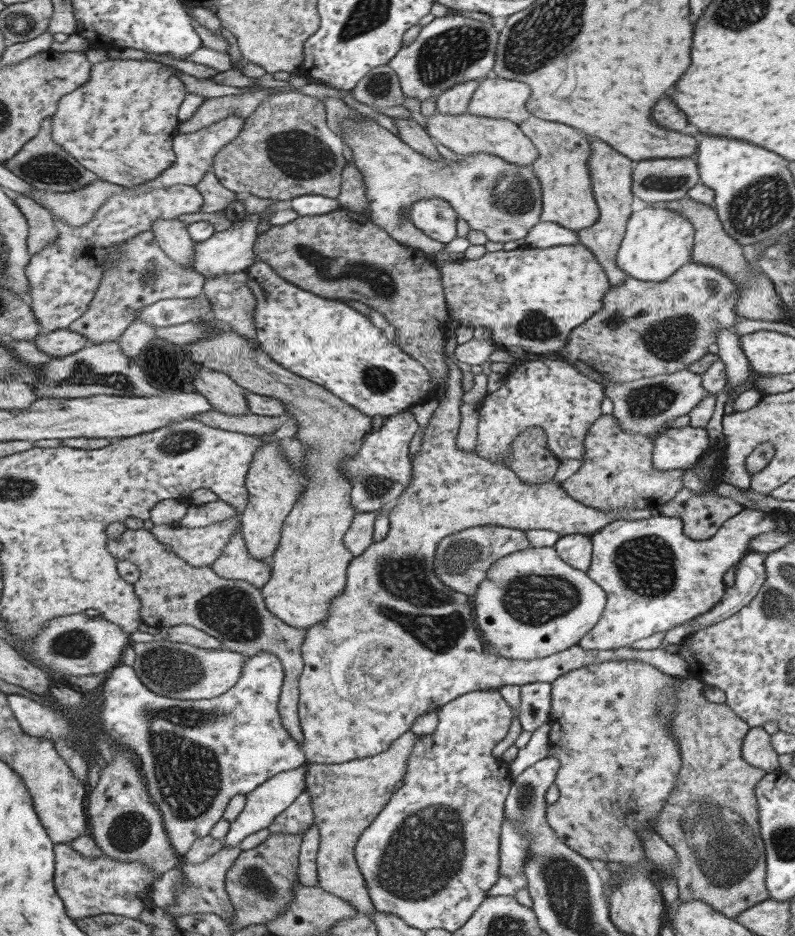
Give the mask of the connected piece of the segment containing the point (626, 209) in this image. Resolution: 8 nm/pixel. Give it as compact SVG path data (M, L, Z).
M589 135L585 137L588 139L590 146L590 153L587 160L589 180L599 216L591 226L581 229L576 233L579 244L586 247L594 255L601 268L605 270L604 273L608 278L611 288L622 285L622 282L629 277L616 267L616 256L624 235L627 219L632 213L631 181L633 161L619 154L603 141L599 141Z

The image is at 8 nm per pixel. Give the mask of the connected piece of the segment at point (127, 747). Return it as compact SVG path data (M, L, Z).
M263 651L246 657L237 682L223 694L208 700L176 700L149 690L132 667L121 663L101 684L102 703L96 708L96 719L89 719L89 710L86 708L85 720L74 719L63 707L52 702L49 696L46 699L51 705L46 706L21 694L8 695L8 698L23 730L33 737L48 738L56 745L61 739L69 740L73 734L75 742L70 748L84 758L91 759L89 754L94 732L105 731L121 751L131 752L140 762L148 793L160 809L164 830L179 857L188 852L195 839L209 834L211 826L222 818L222 812L232 796L246 795L273 775L306 763L299 744L293 742L289 733L279 725L278 696L283 675L284 670L278 658L273 653Z

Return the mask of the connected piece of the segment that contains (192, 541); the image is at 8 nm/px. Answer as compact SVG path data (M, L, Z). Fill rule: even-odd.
M235 516L227 519L227 521L203 527L185 528L179 527L178 524L153 525L149 532L157 541L169 547L179 558L184 559L186 563L194 567L209 568L221 549L224 548L225 543L228 543L228 538L235 532L240 532L241 523L239 523L239 519L240 516Z

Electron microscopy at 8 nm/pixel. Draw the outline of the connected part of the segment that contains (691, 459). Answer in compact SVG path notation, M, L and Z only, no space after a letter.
M689 426L667 427L653 438L653 469L691 469L708 446L709 438L705 429Z

